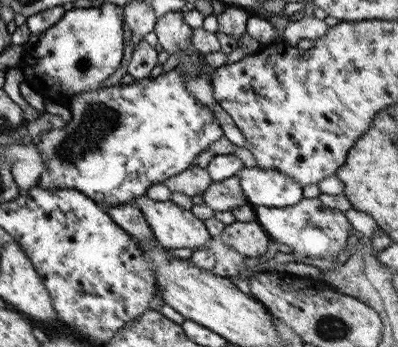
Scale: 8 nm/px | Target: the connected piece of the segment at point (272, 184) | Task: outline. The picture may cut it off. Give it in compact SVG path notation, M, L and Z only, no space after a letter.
M241 168L236 174L247 204L283 208L301 200L302 186L281 172L261 168Z

